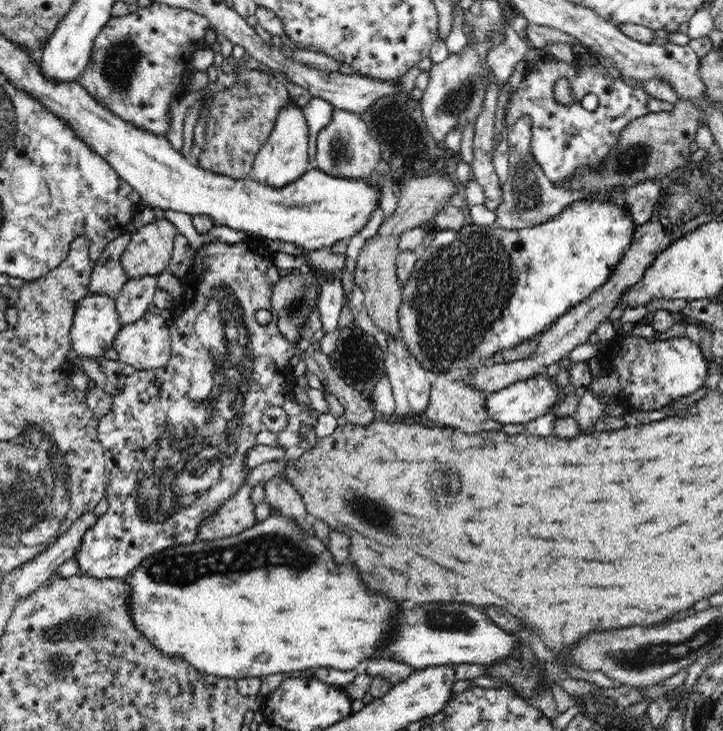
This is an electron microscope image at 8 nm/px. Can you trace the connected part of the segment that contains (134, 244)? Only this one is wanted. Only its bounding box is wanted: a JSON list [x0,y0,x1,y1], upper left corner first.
[121,218,176,280]

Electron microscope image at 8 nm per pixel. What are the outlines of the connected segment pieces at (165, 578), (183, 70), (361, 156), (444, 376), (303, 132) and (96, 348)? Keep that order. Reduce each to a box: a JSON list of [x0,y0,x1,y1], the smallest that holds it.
[[124,512,404,678],[78,2,209,135],[315,109,381,179],[426,373,502,433],[253,102,310,188],[70,294,120,358]]

